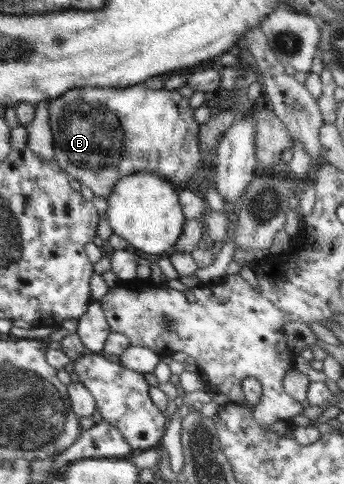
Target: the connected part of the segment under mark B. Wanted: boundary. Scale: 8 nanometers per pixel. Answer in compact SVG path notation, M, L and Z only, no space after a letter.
M142 83L127 87L127 89L85 89L85 87L70 89L49 105L49 118L51 119L53 137L55 138L55 161L62 170L68 172L69 179L77 179L81 186L87 186L95 195L101 195L104 198L113 191L117 181L131 174L139 172L152 173L173 185L182 185L191 179L192 173L195 173L197 169L201 169L201 167L209 168L209 159L199 149L198 141L200 139L198 139L198 133L201 124L197 124L197 121L195 121L195 110L191 109L189 99L181 96L179 90L149 89Z

